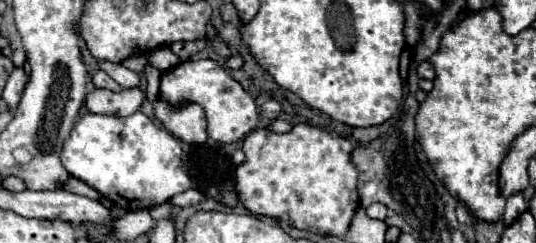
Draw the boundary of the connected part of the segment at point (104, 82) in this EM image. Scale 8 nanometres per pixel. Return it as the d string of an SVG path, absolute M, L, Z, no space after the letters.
M96 70L96 72L90 76L90 80L92 80L92 84L98 86L98 88L108 88L108 90L114 90L114 92L122 90L104 70Z

